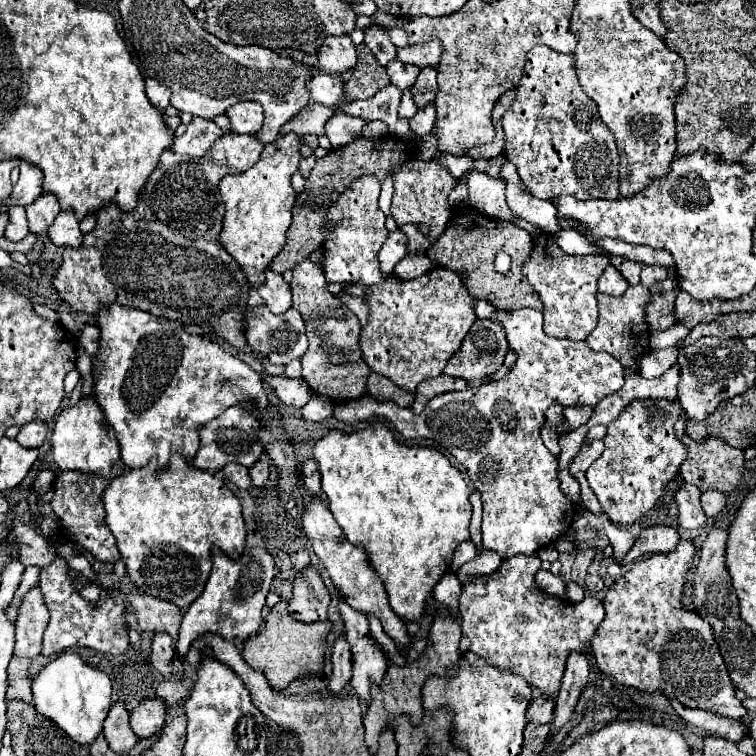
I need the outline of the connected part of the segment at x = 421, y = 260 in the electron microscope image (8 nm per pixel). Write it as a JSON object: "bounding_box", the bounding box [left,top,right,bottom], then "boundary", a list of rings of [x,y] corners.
{"bounding_box":[394,255,434,277],"boundary":[[[406,255],[396,267],[394,275],[398,277],[420,277],[424,271],[430,271],[434,263],[424,255]]]}

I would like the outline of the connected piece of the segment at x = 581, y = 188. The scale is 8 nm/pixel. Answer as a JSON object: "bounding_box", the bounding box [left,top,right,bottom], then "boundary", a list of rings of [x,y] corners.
{"bounding_box":[502,45,618,201],"boundary":[[[540,45],[526,59],[516,99],[502,117],[506,159],[518,167],[520,179],[538,199],[560,195],[572,195],[582,201],[618,199],[618,147],[612,131],[600,121],[598,107],[578,83],[574,57]]]}

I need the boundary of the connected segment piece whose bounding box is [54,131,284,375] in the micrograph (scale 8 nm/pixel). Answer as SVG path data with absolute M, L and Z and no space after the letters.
M226 133L208 149L204 157L184 157L176 155L172 149L166 149L160 157L158 167L152 171L144 189L138 195L138 205L134 211L126 213L110 201L100 207L96 227L90 231L90 245L82 245L78 249L64 249L64 261L56 271L54 289L58 295L80 313L98 315L98 311L112 301L120 301L120 305L136 307L148 311L156 317L180 321L182 325L200 325L214 331L214 335L228 341L236 351L248 353L256 357L268 375L282 375L282 365L272 365L264 361L260 353L248 347L244 337L244 315L248 311L248 291L250 283L236 263L236 259L220 245L220 231L224 219L224 203L218 191L218 183L224 175L242 173L250 169L262 151L262 143L254 135Z

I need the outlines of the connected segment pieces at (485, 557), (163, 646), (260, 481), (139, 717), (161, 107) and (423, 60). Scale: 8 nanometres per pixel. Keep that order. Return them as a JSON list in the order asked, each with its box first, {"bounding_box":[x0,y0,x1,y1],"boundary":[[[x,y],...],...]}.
[{"bounding_box":[456,549,502,583],"boundary":[[[484,549],[484,551],[480,551],[472,561],[464,563],[464,565],[458,569],[456,577],[458,577],[460,583],[468,583],[472,575],[490,575],[490,573],[494,573],[494,571],[500,567],[500,563],[502,563],[500,555]]]},{"bounding_box":[152,635,174,679],"boundary":[[[154,635],[152,641],[152,667],[164,677],[168,679],[172,675],[172,659],[174,659],[174,649],[172,649],[172,637],[168,635]]]},{"bounding_box":[250,459,270,487],"boundary":[[[264,459],[256,461],[256,465],[250,467],[250,477],[252,477],[254,487],[260,487],[260,485],[264,485],[268,481],[268,469],[270,469],[270,463],[264,461]]]},{"bounding_box":[130,697,166,737],"boundary":[[[160,697],[146,699],[130,711],[130,725],[138,737],[156,735],[166,723],[166,707]]]},{"bounding_box":[146,79,170,113],"boundary":[[[146,79],[146,95],[160,113],[164,113],[170,105],[170,89],[160,85],[156,79]]]},{"bounding_box":[398,39,442,67],"boundary":[[[432,39],[428,41],[428,45],[414,45],[414,47],[404,47],[398,49],[398,59],[402,63],[412,63],[418,67],[438,67],[442,55],[442,45],[440,41]]]}]

